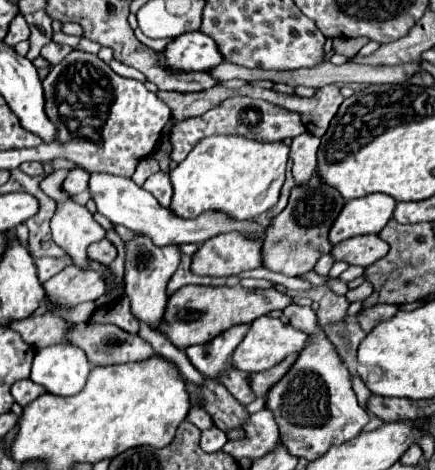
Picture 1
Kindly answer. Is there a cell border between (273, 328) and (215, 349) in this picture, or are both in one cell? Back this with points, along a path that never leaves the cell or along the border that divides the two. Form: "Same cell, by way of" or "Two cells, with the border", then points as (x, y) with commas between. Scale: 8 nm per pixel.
Two cells, with the border (234, 369), (235, 351), (237, 350), (239, 343), (243, 341), (245, 335), (249, 332), (251, 324)

